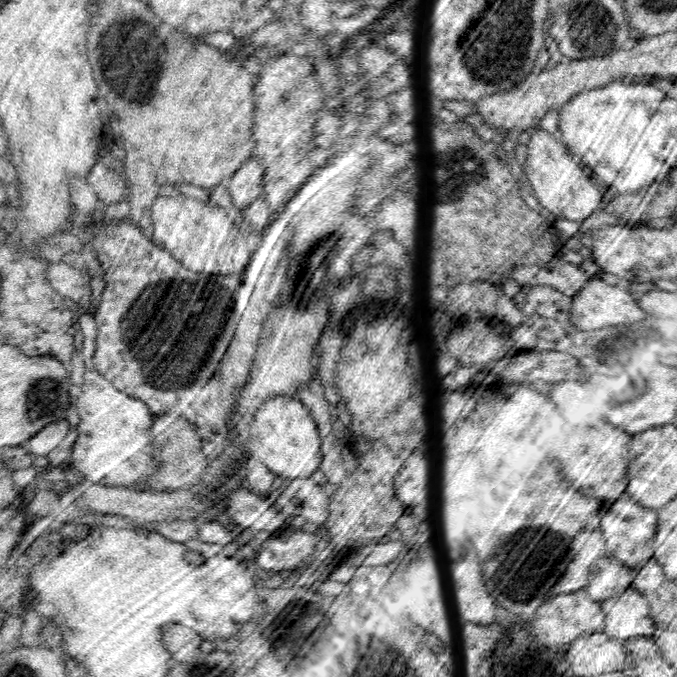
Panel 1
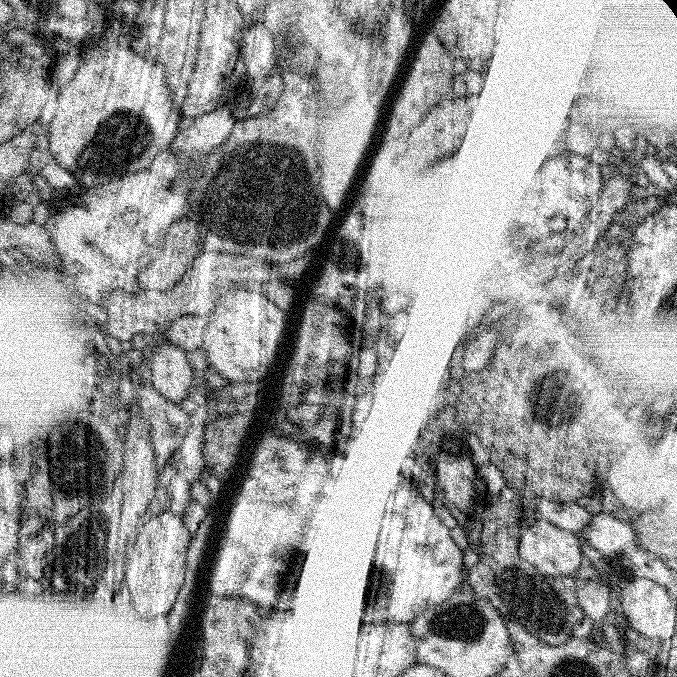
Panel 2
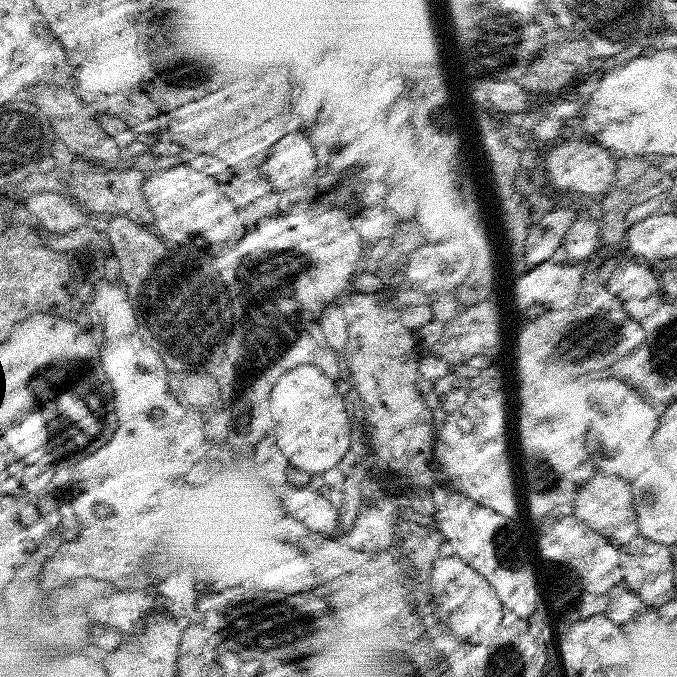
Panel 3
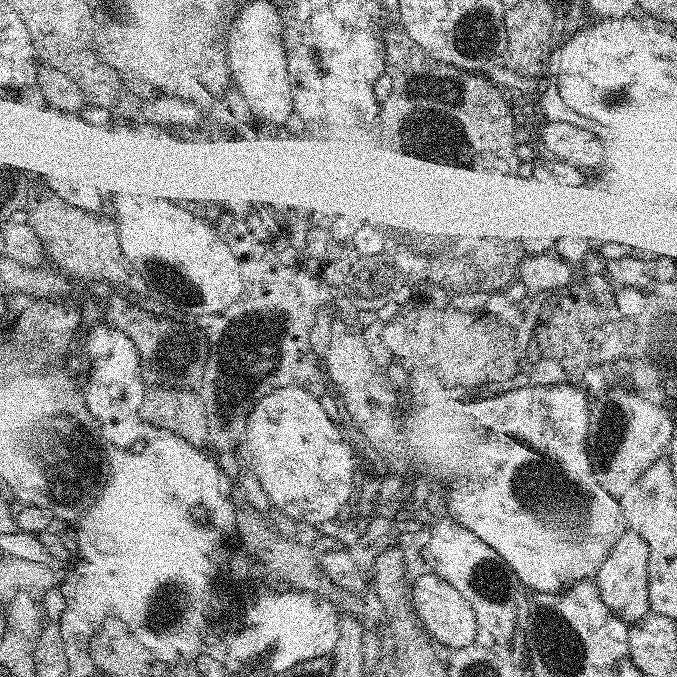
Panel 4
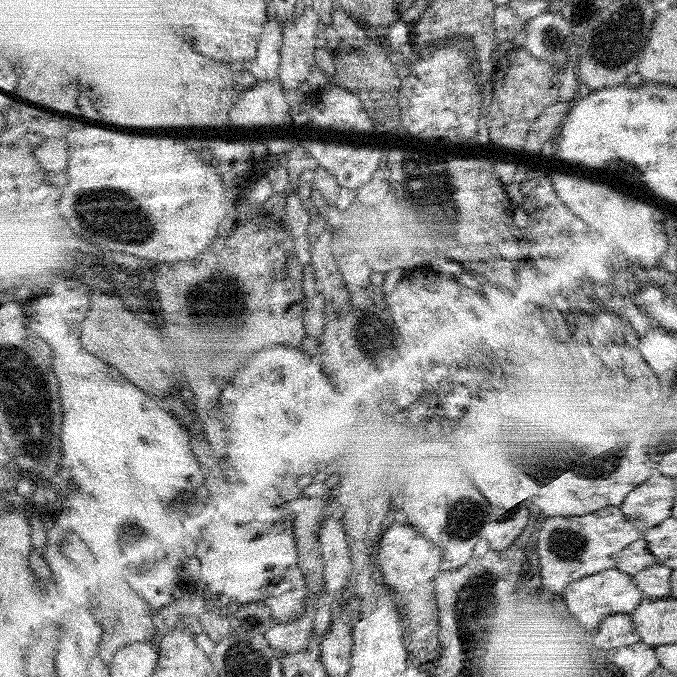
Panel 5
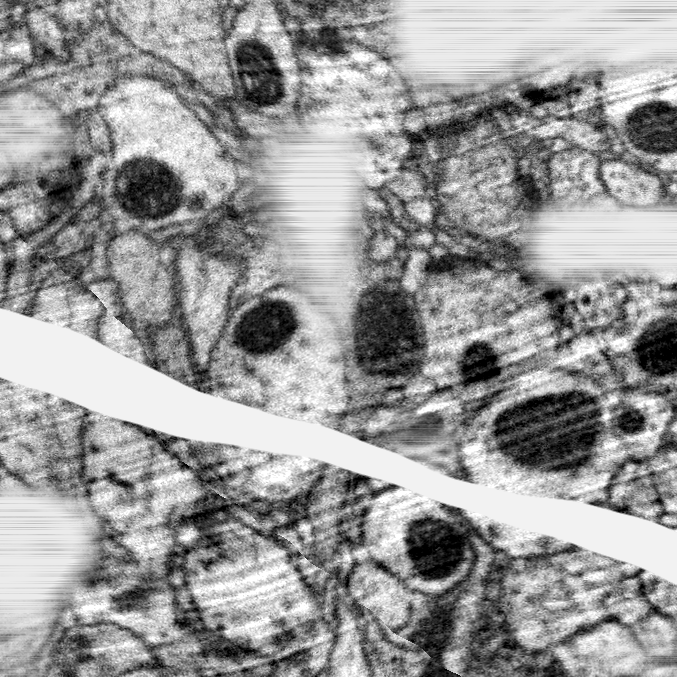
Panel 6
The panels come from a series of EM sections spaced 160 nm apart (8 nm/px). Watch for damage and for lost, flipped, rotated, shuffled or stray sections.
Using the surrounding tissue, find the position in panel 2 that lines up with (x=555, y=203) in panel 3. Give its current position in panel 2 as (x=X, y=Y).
(x=603, y=497)

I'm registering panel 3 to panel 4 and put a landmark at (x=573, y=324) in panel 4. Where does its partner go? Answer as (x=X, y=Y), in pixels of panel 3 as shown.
(x=555, y=334)

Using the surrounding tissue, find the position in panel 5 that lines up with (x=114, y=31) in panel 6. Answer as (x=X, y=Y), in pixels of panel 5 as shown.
(x=87, y=91)

